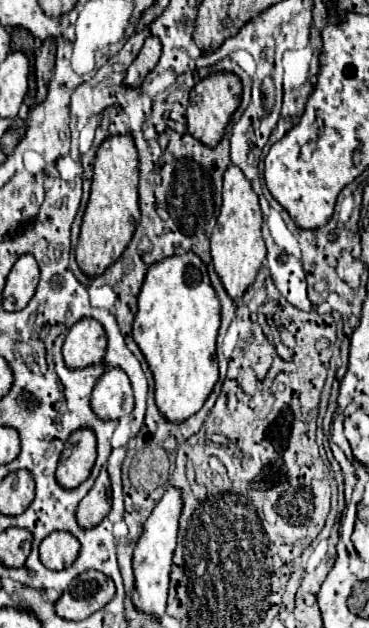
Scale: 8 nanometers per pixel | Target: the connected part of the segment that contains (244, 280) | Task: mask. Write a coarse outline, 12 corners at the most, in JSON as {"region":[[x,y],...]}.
{"region":[[236,165],[210,243],[236,305],[266,259],[262,211]]}

